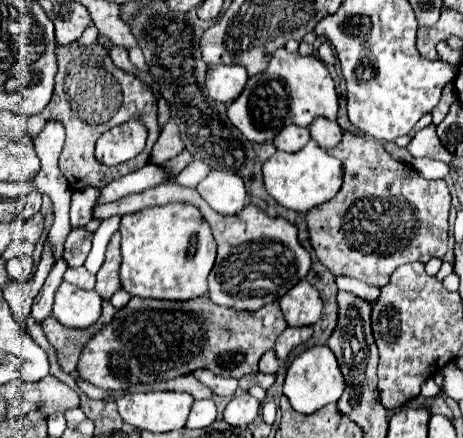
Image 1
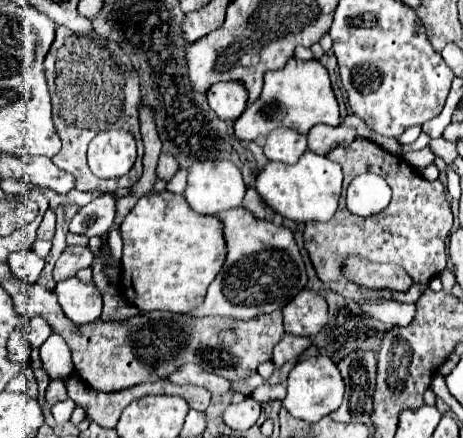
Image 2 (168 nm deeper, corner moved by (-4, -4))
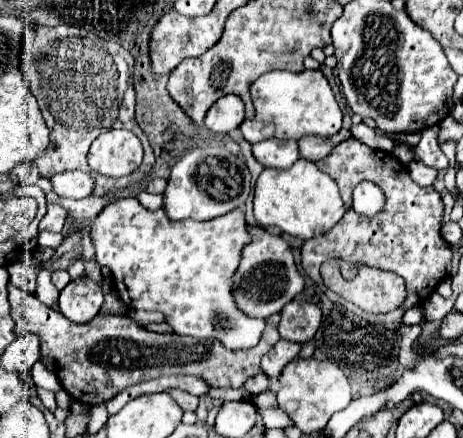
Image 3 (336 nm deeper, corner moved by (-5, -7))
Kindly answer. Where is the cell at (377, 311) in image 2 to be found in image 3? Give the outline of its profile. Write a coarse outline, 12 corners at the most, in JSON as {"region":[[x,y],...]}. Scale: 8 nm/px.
{"region":[[412,307],[404,315],[406,325],[424,323],[424,309]]}

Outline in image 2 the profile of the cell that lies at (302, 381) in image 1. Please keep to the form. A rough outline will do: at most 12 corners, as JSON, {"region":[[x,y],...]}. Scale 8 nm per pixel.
{"region":[[327,356],[289,372],[283,406],[317,422],[343,400],[345,382]]}

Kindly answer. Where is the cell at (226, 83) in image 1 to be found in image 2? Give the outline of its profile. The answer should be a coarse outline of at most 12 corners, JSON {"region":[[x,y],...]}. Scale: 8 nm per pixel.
{"region":[[219,82],[207,92],[219,120],[237,120],[247,106],[239,82]]}

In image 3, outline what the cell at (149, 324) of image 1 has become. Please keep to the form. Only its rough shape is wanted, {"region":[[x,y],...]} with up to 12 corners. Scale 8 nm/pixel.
{"region":[[8,283],[16,335],[74,401],[106,403],[162,375],[242,387],[280,339],[252,349],[156,333],[128,315],[68,321]]}

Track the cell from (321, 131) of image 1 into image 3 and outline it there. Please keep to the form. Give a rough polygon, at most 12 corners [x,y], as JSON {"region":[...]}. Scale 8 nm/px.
{"region":[[342,127],[332,137],[310,135],[298,141],[300,155],[308,161],[324,159],[338,143],[350,139]]}

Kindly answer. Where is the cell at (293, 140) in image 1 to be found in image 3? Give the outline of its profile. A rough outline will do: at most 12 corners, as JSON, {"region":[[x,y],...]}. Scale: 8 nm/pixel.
{"region":[[266,139],[254,145],[264,167],[288,169],[300,159],[298,143]]}

